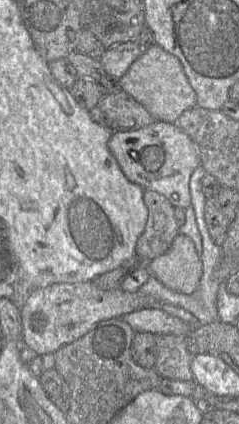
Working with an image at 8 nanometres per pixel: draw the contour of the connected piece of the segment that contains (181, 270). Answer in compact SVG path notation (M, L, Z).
M179 234L167 252L150 261L148 270L167 288L193 294L203 274L201 258L191 238Z

